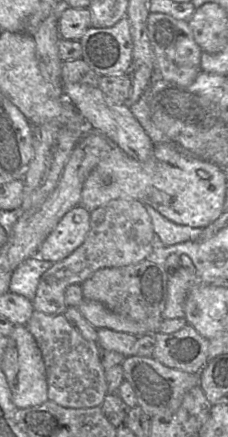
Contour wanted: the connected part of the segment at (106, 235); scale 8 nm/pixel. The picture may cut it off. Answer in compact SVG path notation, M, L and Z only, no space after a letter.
M117 199L96 208L90 214L90 229L82 243L66 258L52 263L40 277L36 294L31 301L34 311L48 315L63 314L67 309L65 290L69 285L81 285L97 270L122 267L146 260L153 251L155 236L145 205L134 199Z

